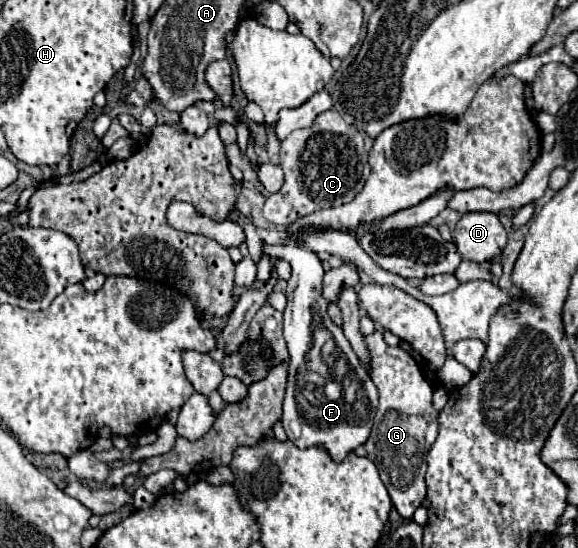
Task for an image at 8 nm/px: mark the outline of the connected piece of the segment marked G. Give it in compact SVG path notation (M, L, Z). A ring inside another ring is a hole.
M376 329L366 337L372 357L372 381L380 393L380 405L364 447L368 459L378 467L394 507L404 519L412 519L412 513L426 499L426 453L438 437L438 413L432 407L432 387L422 377L416 361L404 349L386 345L382 335L384 329Z

